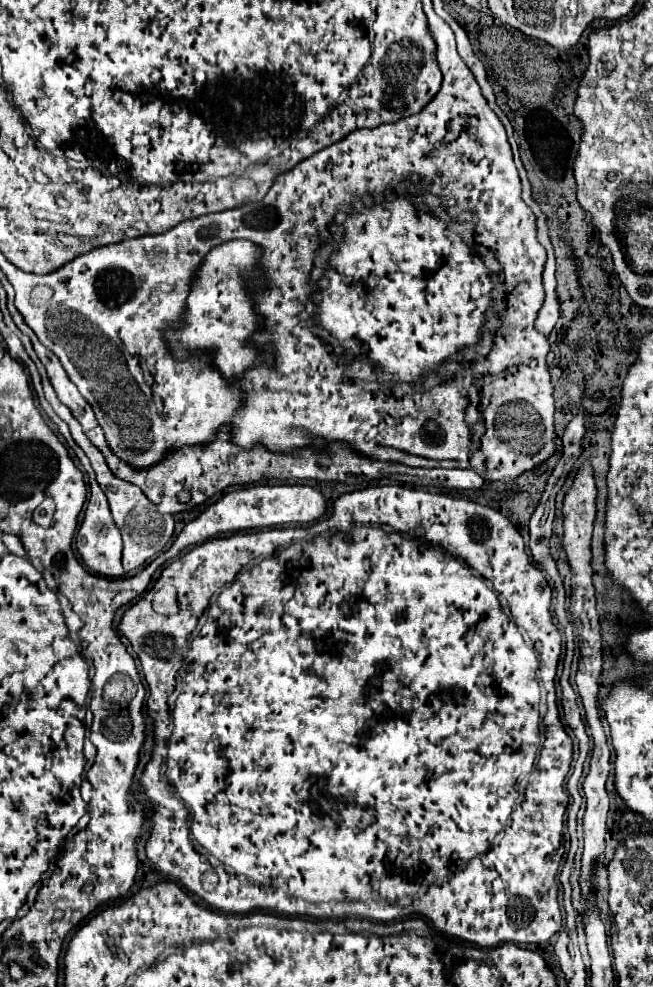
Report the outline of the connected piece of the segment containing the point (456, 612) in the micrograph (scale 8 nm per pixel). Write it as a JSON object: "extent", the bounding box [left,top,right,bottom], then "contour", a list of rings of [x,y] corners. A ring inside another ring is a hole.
{"extent":[120,485,574,949],"contour":[[[396,485],[368,487],[364,491],[342,495],[334,503],[332,517],[310,527],[267,529],[255,533],[236,533],[232,537],[216,537],[176,557],[162,571],[156,587],[152,587],[152,591],[144,593],[134,605],[126,609],[120,623],[120,631],[132,643],[150,689],[146,712],[154,719],[155,735],[163,735],[169,731],[166,728],[172,727],[168,723],[171,711],[168,697],[172,695],[172,681],[176,681],[176,673],[182,669],[184,653],[188,651],[188,669],[182,679],[182,693],[176,699],[176,709],[172,711],[174,733],[170,733],[172,739],[168,747],[166,777],[174,785],[176,795],[182,799],[182,803],[188,805],[192,833],[188,833],[187,811],[180,801],[176,801],[176,797],[170,797],[170,794],[166,797],[166,791],[162,789],[156,797],[156,803],[161,819],[166,819],[166,823],[156,819],[152,825],[152,835],[146,845],[150,863],[160,873],[180,879],[192,893],[200,895],[222,913],[246,915],[252,911],[276,911],[280,915],[292,917],[334,919],[334,909],[330,909],[330,903],[341,905],[344,901],[356,901],[356,915],[360,917],[394,921],[418,913],[426,917],[438,931],[460,937],[484,949],[502,943],[546,943],[562,927],[557,899],[557,875],[562,857],[556,849],[562,843],[564,813],[569,800],[568,793],[564,791],[564,779],[574,757],[572,739],[560,723],[556,705],[554,675],[560,659],[562,637],[552,621],[550,603],[552,589],[548,587],[548,581],[526,555],[522,535],[504,515],[474,501]],[[162,587],[174,589],[174,599],[170,599],[170,593],[164,593]],[[212,593],[220,595],[208,607],[206,623],[188,649],[188,637],[192,637],[192,629],[196,629],[196,623],[204,613],[204,605],[208,605],[208,601],[212,599]],[[192,835],[210,855],[214,855],[226,867],[220,869],[220,865],[216,865],[214,873],[218,877],[218,885],[212,891],[202,889],[202,877],[204,873],[212,871],[212,861],[204,857],[204,849],[196,845],[196,839]],[[416,903],[424,905],[426,909],[416,909]]]}

